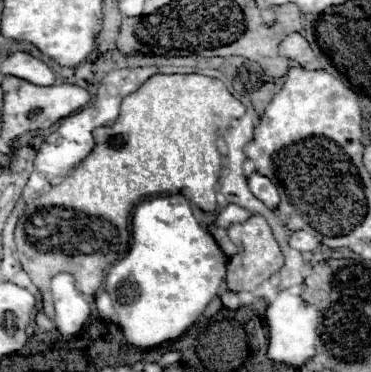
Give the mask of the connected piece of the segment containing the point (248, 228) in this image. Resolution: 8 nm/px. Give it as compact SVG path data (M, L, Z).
M251 216L247 222L241 224L233 224L229 228L229 238L231 242L239 248L239 254L235 258L229 260L227 266L227 286L233 292L253 292L257 286L261 286L267 278L271 278L281 266L283 266L283 254L279 250L277 240L273 238L273 232L269 228L269 224L265 222L265 218Z

